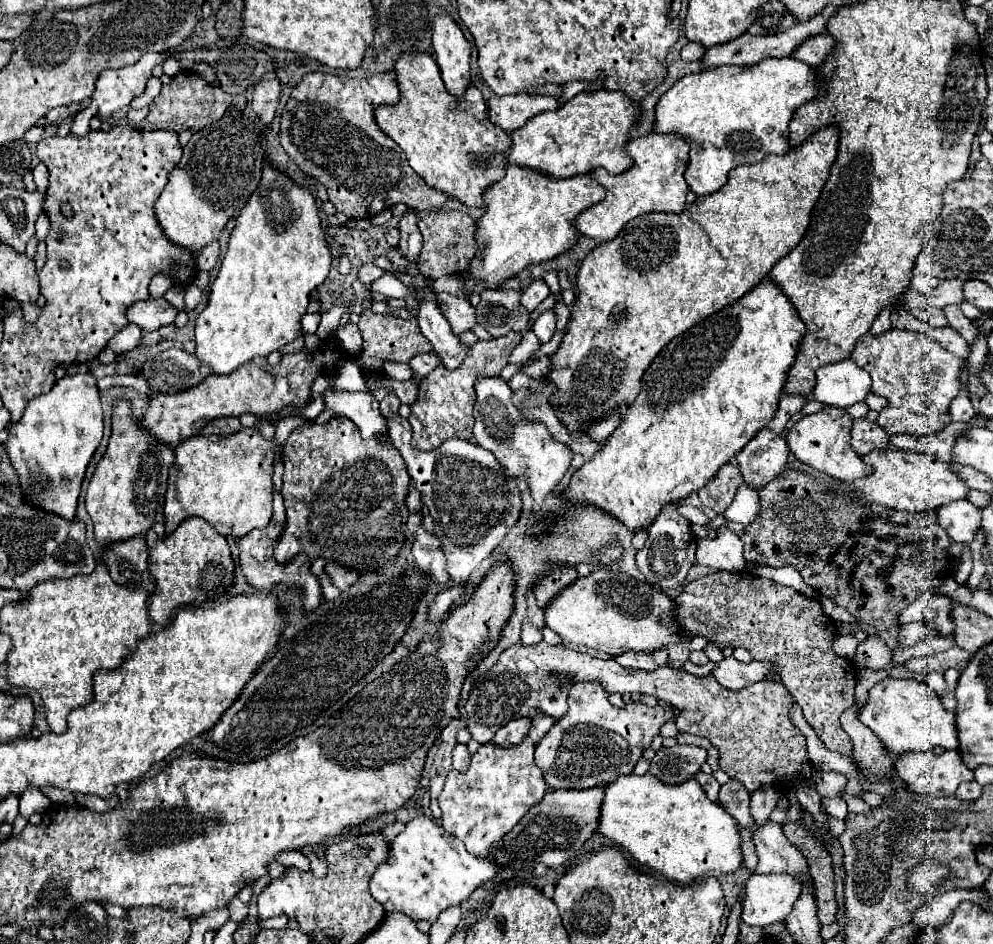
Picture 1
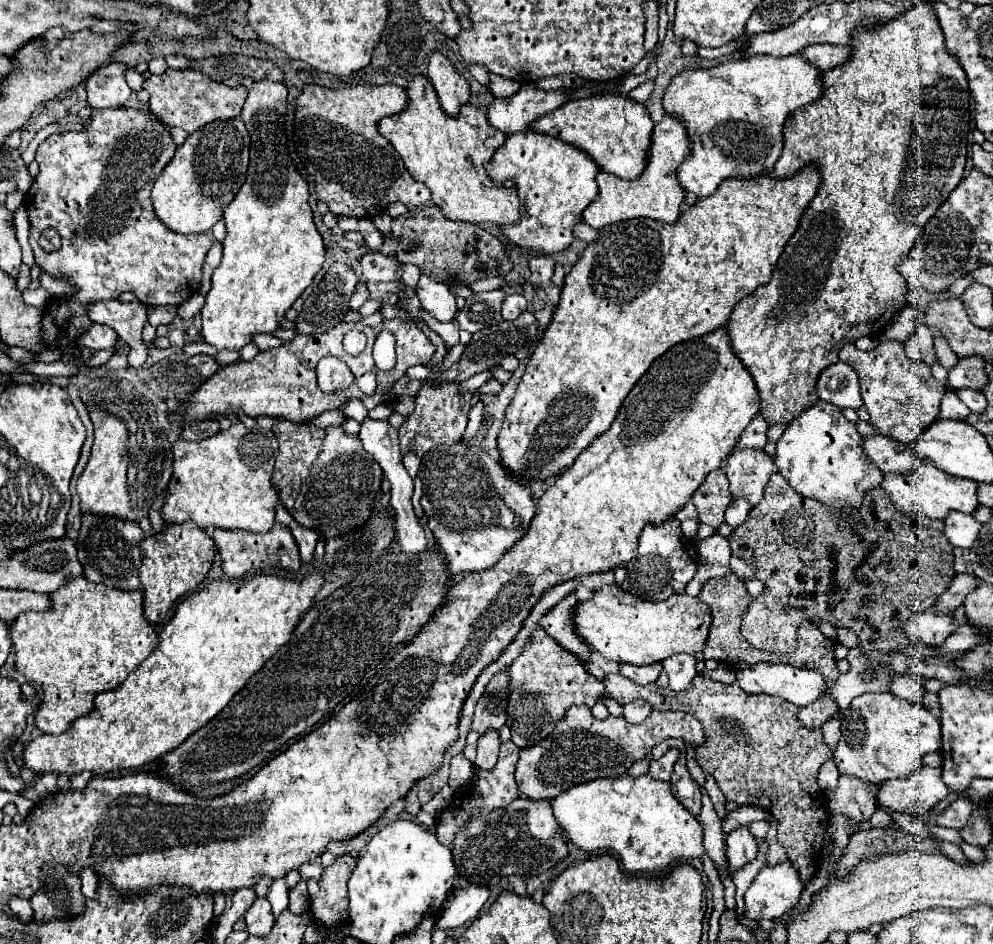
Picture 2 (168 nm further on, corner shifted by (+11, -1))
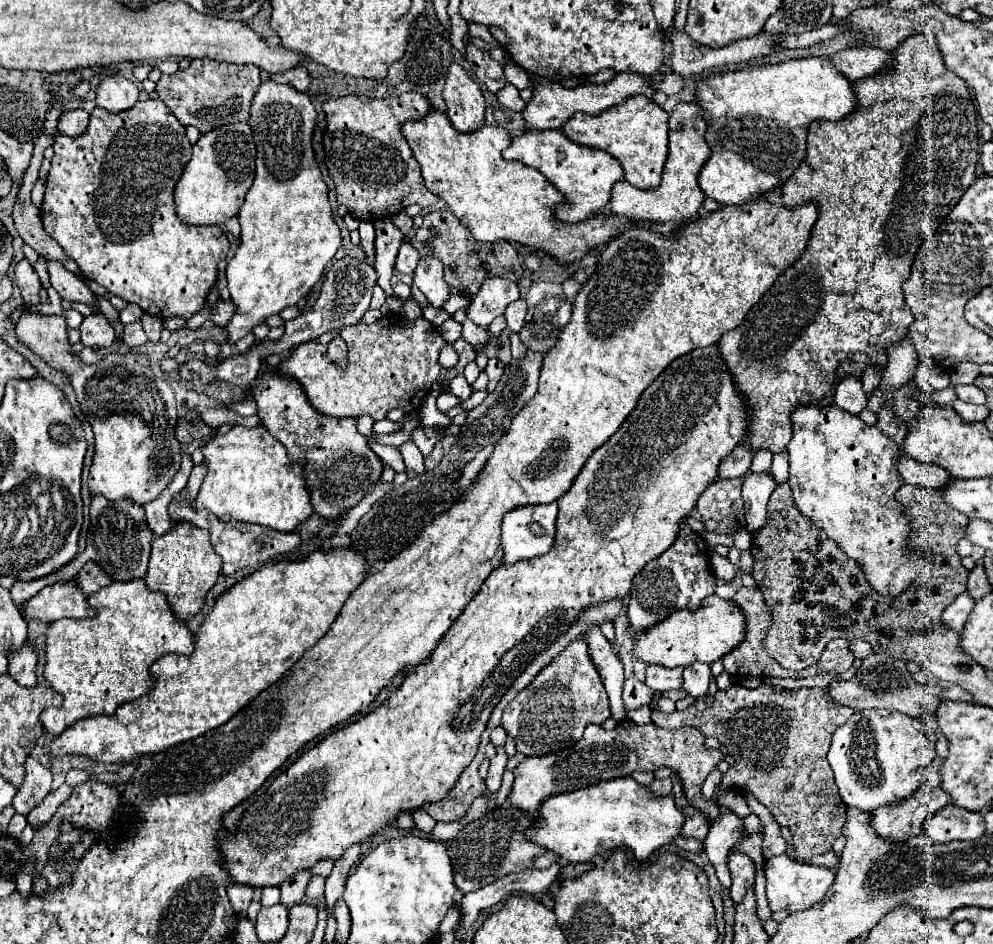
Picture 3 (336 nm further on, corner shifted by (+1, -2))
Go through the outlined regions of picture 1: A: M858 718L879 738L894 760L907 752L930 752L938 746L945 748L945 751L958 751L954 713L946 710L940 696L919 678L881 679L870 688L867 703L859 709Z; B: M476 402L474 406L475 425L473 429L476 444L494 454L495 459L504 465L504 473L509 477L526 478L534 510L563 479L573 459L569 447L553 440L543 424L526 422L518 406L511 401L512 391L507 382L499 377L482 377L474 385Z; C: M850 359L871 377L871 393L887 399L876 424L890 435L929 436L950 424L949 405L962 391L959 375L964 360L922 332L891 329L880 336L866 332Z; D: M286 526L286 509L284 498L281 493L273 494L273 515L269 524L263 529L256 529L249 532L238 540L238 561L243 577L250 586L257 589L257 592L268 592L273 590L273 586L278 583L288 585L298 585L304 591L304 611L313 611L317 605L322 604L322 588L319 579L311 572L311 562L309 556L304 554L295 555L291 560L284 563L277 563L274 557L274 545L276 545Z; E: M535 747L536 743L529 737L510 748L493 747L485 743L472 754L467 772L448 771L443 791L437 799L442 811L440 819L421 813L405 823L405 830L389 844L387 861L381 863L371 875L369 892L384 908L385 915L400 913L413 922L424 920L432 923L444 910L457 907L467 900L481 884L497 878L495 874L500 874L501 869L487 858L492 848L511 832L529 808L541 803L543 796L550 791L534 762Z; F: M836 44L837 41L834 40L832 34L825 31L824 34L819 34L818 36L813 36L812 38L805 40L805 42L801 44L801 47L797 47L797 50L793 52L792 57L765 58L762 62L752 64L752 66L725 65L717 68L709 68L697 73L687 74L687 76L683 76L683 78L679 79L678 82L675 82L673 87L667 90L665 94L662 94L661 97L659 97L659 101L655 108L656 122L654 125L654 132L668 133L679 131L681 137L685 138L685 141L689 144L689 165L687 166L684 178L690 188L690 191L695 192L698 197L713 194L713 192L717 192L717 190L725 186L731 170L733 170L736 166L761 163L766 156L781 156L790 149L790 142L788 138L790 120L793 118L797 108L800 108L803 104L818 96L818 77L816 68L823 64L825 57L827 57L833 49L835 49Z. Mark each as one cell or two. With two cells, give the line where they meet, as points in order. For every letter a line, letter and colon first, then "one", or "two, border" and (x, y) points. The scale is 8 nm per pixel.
A: one
B: one
C: one
D: one
E: two, border (439, 820), (439, 824), (456, 837), (468, 851), (473, 855), (486, 858)
F: two, border (791, 57), (800, 59), (815, 69)

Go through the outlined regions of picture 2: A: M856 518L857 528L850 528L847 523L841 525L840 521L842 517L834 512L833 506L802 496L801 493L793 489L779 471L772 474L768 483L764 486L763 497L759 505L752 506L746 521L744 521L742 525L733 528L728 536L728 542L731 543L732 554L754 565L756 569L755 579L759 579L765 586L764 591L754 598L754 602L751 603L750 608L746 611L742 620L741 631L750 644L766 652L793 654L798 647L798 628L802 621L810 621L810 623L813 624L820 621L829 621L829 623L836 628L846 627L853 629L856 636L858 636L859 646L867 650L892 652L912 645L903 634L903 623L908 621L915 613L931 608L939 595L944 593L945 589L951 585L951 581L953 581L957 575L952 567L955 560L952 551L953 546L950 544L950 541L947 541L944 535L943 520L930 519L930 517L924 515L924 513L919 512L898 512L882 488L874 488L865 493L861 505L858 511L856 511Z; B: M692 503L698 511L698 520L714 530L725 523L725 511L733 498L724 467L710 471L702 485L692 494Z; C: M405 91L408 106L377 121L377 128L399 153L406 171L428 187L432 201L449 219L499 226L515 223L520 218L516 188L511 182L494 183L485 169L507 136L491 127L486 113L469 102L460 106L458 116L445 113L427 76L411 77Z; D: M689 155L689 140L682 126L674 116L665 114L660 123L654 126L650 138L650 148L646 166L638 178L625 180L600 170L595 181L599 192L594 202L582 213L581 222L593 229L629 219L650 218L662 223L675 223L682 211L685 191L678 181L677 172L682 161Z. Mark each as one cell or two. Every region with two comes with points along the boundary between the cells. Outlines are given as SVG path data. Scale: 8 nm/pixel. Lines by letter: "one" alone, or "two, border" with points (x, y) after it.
A: one
B: one
C: one
D: one

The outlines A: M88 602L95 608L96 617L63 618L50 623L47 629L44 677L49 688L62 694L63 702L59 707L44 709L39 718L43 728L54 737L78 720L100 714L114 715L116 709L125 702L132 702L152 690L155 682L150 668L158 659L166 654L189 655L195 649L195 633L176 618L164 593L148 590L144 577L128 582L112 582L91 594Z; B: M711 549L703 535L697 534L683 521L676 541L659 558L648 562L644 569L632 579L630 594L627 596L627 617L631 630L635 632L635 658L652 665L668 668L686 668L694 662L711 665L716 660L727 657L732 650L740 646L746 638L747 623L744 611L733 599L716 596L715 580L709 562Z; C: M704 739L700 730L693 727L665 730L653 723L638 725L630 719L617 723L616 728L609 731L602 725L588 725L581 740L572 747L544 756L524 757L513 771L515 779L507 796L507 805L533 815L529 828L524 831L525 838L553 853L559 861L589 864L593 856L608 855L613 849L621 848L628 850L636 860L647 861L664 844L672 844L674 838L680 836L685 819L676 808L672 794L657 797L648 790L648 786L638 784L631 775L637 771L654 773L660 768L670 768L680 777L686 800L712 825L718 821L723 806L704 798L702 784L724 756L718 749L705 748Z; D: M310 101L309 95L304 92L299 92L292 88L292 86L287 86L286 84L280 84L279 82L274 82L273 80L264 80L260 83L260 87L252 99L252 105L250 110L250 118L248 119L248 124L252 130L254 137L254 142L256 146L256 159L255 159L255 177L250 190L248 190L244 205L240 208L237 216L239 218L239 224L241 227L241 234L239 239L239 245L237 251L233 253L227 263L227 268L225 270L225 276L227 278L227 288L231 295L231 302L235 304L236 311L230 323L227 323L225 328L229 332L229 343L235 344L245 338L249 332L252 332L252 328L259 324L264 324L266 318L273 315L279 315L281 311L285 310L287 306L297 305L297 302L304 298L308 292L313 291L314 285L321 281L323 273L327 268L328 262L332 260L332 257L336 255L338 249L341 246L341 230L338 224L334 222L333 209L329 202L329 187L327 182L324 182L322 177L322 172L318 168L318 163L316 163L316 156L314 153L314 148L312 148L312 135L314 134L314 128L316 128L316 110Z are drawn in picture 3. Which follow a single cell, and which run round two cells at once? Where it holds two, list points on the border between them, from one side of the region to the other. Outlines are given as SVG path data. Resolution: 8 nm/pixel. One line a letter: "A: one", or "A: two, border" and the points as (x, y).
A: one
B: two, border (714, 594), (708, 595), (694, 610), (680, 609), (645, 632), (635, 633)
C: two, border (630, 775), (605, 779), (572, 791), (553, 793), (537, 807), (533, 815)
D: one

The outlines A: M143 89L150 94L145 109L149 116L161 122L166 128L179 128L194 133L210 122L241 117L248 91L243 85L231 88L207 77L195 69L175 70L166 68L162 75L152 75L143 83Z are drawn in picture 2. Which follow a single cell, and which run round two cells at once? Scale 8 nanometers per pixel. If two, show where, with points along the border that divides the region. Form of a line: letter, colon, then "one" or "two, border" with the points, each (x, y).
A: one

